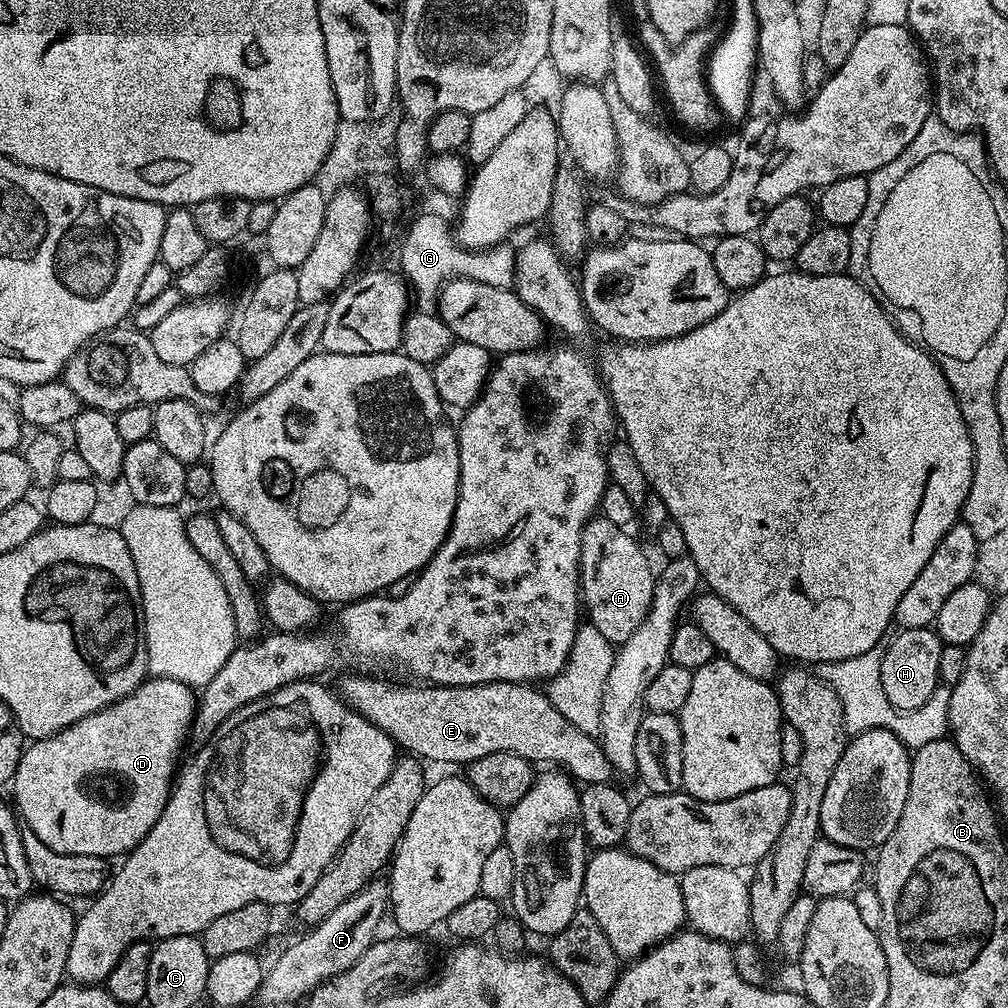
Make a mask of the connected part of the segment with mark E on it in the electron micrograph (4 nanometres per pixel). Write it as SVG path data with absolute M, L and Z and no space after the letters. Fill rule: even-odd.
M344 674L338 687L338 695L345 704L349 704L362 718L378 726L395 742L397 749L411 754L421 761L433 760L436 764L461 764L467 766L478 758L486 758L486 754L509 752L518 754L530 762L549 760L549 765L559 766L571 776L573 781L585 784L607 784L614 773L606 754L602 750L599 739L588 735L574 723L567 721L554 708L543 691L531 683L511 684L506 682L490 682L474 686L421 686L416 682L397 682L392 678L377 678L372 674Z

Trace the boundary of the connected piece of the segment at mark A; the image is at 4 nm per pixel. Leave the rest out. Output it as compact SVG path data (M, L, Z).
M599 514L582 530L580 543L580 591L587 623L597 628L603 638L619 646L634 634L652 605L656 576L646 553L631 536L631 531L614 526Z

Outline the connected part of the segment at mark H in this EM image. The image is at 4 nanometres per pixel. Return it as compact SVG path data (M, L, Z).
M931 627L905 628L895 633L892 641L887 641L882 658L882 690L890 698L890 706L903 712L913 712L925 707L940 684L938 661L942 658L944 641L940 633Z

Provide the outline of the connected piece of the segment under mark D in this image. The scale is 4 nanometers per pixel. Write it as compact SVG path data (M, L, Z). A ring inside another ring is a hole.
M148 678L126 698L74 722L70 727L63 728L58 734L47 736L45 740L31 741L21 752L16 775L10 781L10 789L12 788L13 794L16 795L14 808L19 819L28 824L30 830L34 830L34 834L38 834L38 838L42 838L42 842L46 842L46 846L50 846L50 850L54 850L58 854L86 854L87 856L103 856L105 858L117 856L120 858L131 852L132 849L140 845L142 838L146 838L146 834L150 834L154 822L158 822L158 818L172 794L174 773L177 771L176 755L180 752L180 743L183 740L185 743L186 737L189 735L192 721L196 715L197 703L198 700L193 689L189 688L187 684L174 682L170 678Z

